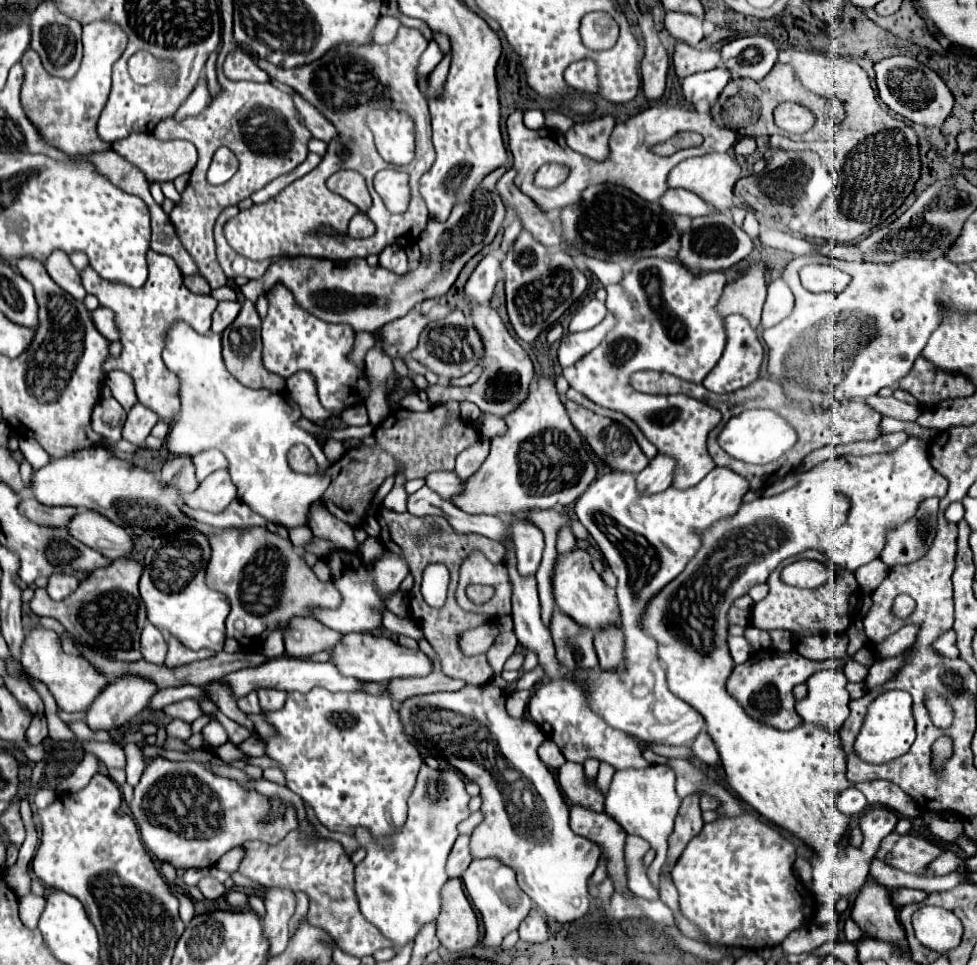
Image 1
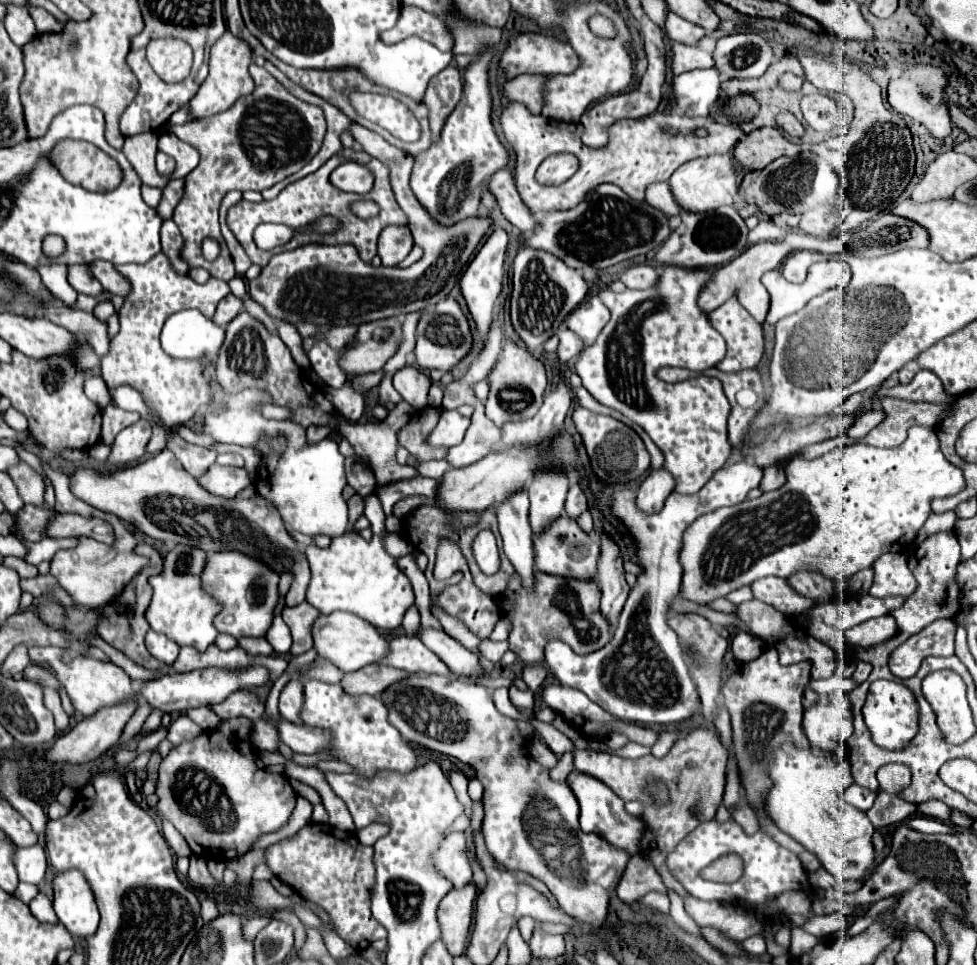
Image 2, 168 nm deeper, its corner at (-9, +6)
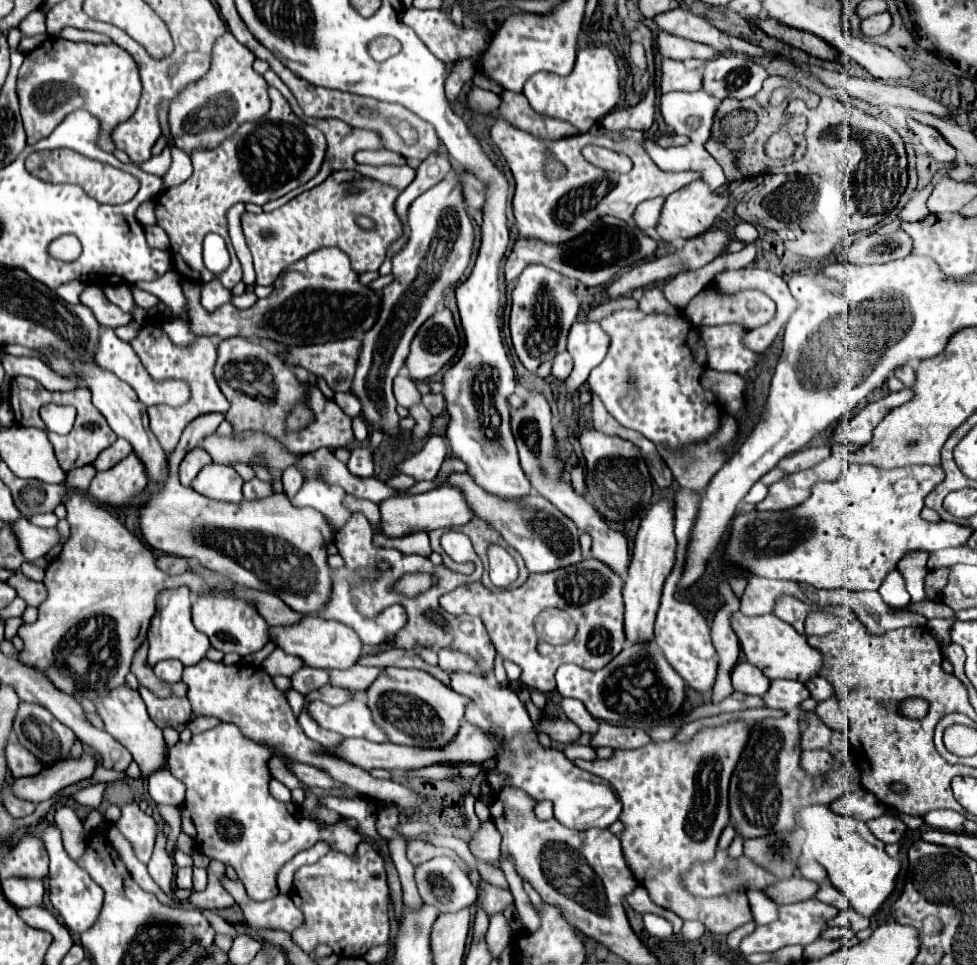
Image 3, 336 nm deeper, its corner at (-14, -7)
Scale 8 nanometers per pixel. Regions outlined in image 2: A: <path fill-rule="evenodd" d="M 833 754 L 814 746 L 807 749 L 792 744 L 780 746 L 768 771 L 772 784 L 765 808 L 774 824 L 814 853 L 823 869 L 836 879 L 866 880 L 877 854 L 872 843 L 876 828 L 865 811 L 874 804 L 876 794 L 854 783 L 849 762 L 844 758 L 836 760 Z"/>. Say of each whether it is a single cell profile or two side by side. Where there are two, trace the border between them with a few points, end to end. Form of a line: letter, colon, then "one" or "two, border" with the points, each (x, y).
A: two, border (853, 782), (842, 792), (842, 797), (850, 805), (864, 811)

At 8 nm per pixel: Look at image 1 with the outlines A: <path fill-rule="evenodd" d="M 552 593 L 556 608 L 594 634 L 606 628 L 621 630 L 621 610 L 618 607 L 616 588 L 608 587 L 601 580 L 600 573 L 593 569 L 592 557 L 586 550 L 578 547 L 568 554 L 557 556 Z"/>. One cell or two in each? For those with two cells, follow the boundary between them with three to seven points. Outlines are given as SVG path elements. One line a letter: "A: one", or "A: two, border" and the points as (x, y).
A: one

